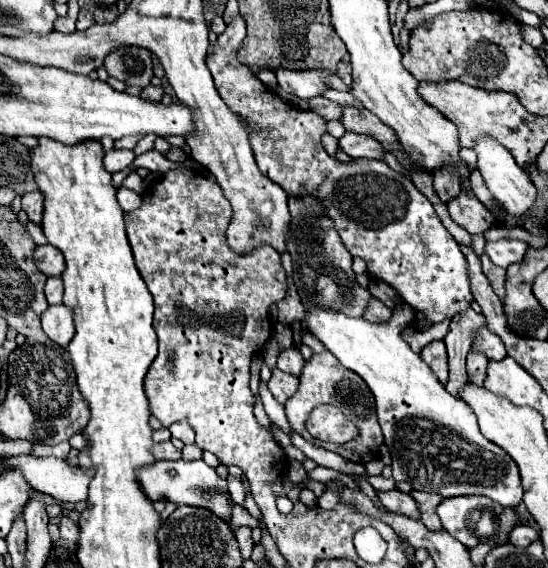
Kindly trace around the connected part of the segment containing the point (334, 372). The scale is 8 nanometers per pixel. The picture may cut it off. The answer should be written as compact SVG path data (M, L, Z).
M330 352L312 354L312 358L304 364L304 370L302 370L302 376L300 376L300 386L298 386L296 394L286 402L286 416L288 416L288 422L290 422L292 430L296 430L300 436L306 438L306 426L304 426L306 418L310 416L310 412L318 404L332 404L332 406L336 406L358 428L358 436L352 438L346 444L326 444L326 442L314 440L316 446L326 448L330 452L336 452L344 460L360 462L360 464L366 464L366 462L378 458L378 452L380 452L380 446L382 446L384 438L382 438L380 424L376 420L374 396L372 396L370 388L366 386L366 382L356 372L344 368L338 362L338 358L334 358Z

